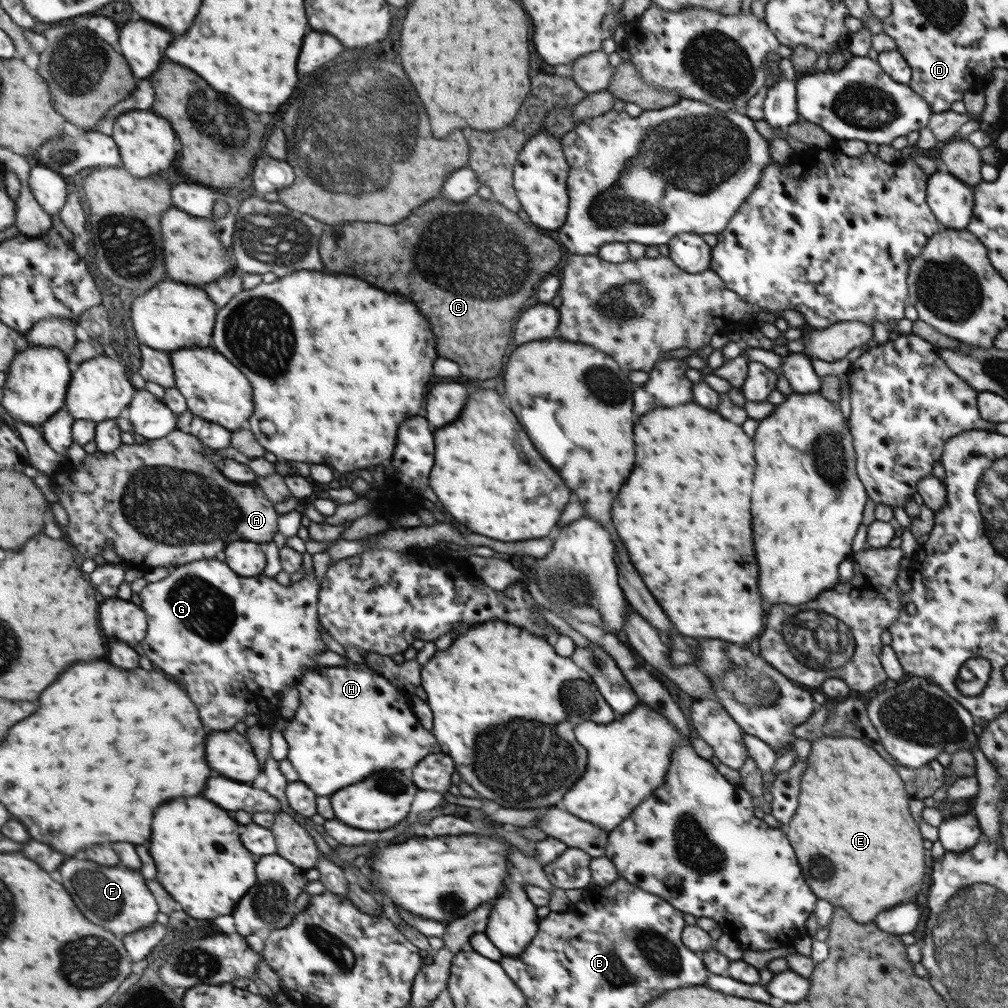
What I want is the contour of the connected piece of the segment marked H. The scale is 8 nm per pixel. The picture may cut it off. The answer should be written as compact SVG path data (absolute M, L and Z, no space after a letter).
M346 660L345 665L321 667L302 676L302 680L295 684L301 693L301 706L282 732L289 744L288 760L299 774L299 780L315 790L318 796L331 796L345 786L361 782L371 772L387 768L412 769L427 755L440 752L433 734L421 728L409 704L403 704L405 694L402 691L365 663Z

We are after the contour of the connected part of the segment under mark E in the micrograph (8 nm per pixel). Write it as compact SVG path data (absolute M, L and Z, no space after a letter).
M825 736L812 740L797 800L797 810L784 829L787 836L791 836L791 844L795 844L795 852L799 852L803 876L807 876L807 884L815 888L815 896L833 906L841 906L855 921L863 924L921 890L927 866L917 824L907 810L909 798L897 772L877 756L875 750L853 738Z

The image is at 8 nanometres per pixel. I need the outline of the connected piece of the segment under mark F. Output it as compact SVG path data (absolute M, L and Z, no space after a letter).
M71 858L61 866L61 876L65 888L71 892L71 896L75 896L79 908L83 908L83 914L91 922L115 934L131 935L158 922L159 904L153 892L149 890L147 880L131 868L125 866L109 868L91 860Z

